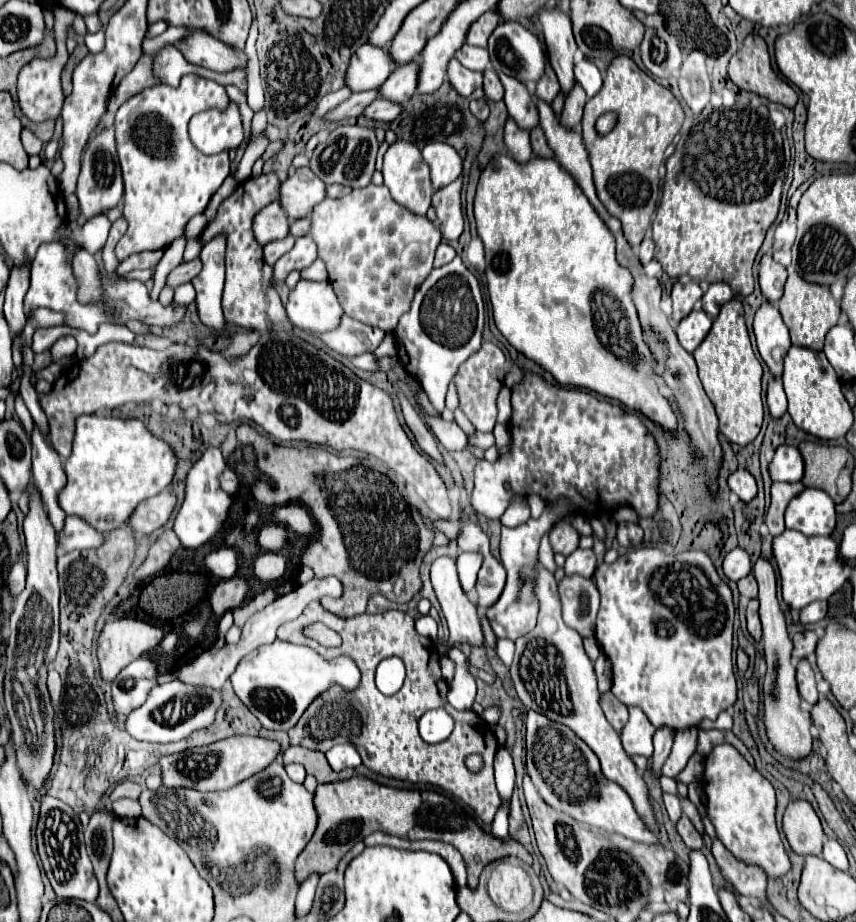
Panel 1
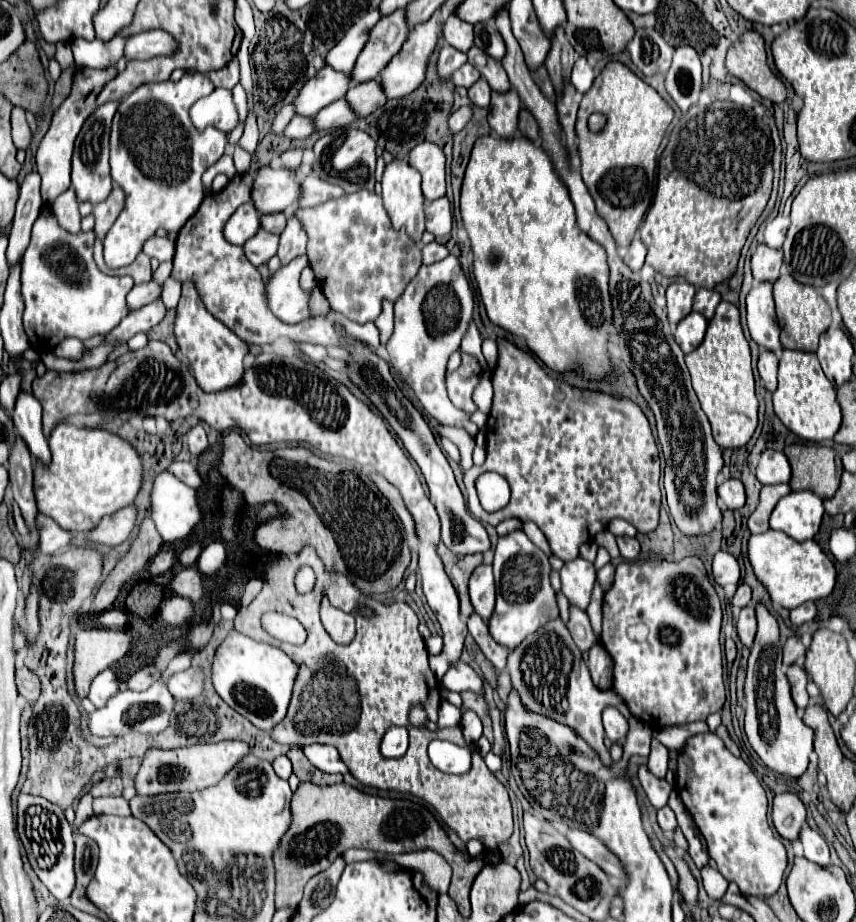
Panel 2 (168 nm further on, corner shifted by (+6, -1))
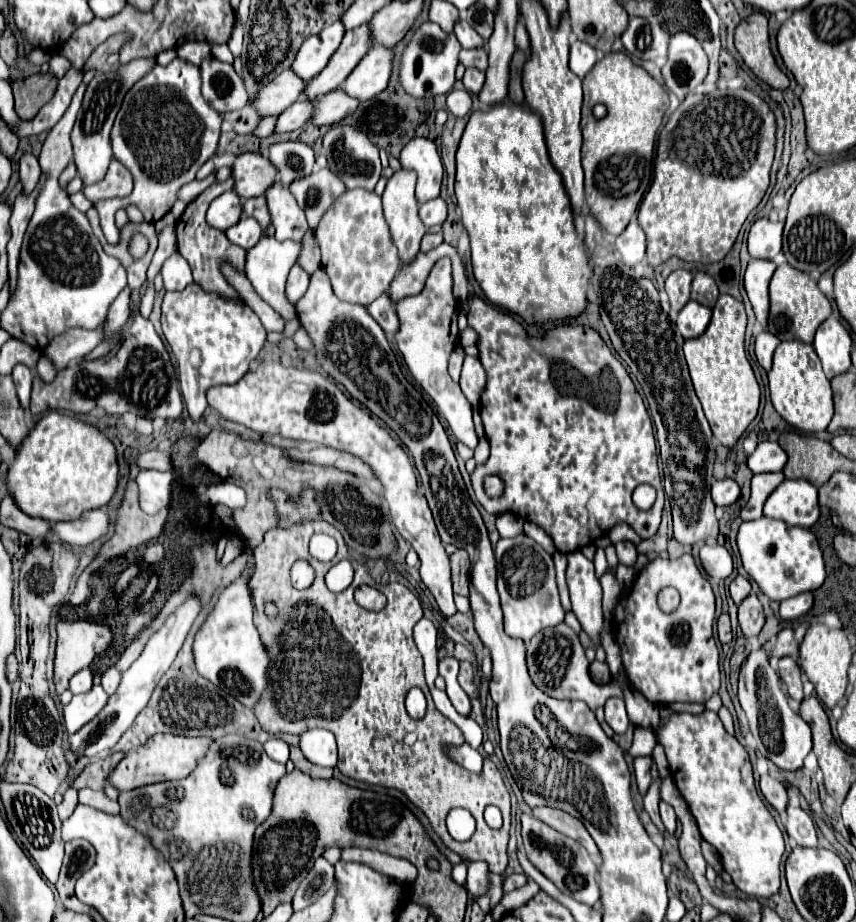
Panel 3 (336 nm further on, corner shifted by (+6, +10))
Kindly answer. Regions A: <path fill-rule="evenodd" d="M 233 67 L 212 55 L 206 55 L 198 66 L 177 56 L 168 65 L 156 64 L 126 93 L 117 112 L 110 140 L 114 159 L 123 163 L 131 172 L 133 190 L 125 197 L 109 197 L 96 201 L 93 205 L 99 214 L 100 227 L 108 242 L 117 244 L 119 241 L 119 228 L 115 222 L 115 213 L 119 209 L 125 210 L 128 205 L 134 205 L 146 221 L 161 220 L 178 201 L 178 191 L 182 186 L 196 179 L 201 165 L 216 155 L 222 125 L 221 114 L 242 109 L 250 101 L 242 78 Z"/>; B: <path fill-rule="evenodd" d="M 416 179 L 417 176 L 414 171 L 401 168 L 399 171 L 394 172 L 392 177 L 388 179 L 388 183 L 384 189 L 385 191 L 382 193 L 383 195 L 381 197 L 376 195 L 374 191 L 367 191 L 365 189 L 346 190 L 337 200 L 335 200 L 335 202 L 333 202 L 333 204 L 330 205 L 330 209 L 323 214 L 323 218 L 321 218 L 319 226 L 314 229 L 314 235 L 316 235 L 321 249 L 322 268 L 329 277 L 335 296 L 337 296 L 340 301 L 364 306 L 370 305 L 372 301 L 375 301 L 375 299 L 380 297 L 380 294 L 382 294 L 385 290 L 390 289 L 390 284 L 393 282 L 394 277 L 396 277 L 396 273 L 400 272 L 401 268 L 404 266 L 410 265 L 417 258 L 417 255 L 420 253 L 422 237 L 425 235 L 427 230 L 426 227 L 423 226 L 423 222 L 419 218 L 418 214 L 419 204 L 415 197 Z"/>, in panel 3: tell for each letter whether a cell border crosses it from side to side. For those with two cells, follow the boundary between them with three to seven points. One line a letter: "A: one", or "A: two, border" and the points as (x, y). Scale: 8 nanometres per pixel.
A: two, border (198, 65), (200, 93), (203, 99), (220, 114)
B: two, border (382, 196), (381, 208), (384, 221), (388, 226), (390, 241), (397, 252), (400, 268)

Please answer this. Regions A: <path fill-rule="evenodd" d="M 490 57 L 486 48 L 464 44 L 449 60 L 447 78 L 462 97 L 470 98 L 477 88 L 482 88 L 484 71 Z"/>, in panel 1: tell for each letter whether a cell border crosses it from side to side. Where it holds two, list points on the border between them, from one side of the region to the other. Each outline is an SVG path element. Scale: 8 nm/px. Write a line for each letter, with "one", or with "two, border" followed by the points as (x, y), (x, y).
A: two, border (454, 58), (471, 70), (483, 72)

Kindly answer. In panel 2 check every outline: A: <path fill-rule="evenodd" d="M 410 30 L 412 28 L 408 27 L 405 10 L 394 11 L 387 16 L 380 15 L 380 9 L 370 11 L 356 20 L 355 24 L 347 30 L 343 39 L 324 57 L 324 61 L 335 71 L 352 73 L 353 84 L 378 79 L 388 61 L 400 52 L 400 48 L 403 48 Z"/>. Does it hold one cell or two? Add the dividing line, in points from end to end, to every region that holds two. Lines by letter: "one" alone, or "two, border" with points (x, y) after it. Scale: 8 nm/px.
A: two, border (382, 16), (367, 34), (366, 43), (358, 53), (355, 63), (351, 68), (352, 72)

